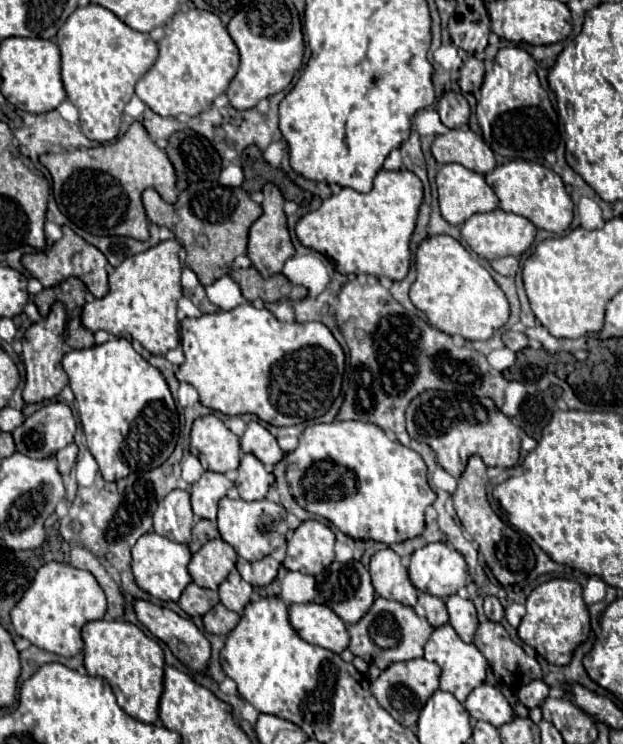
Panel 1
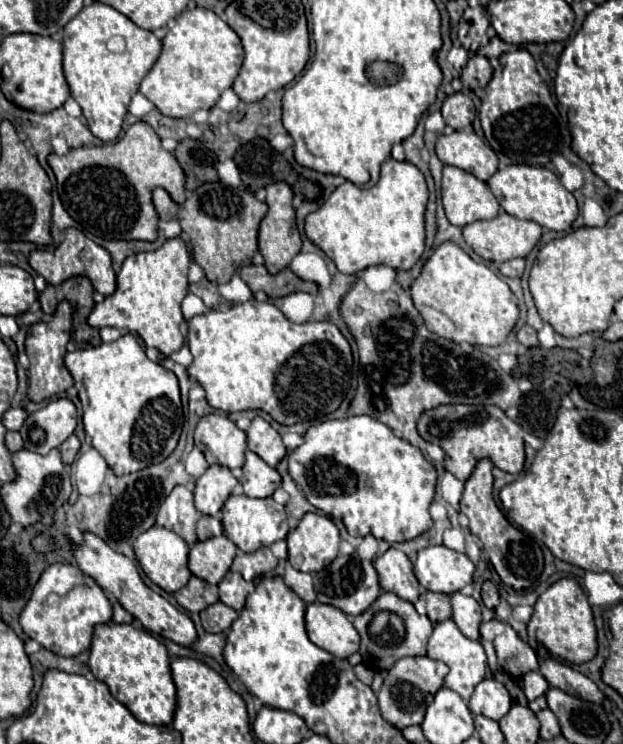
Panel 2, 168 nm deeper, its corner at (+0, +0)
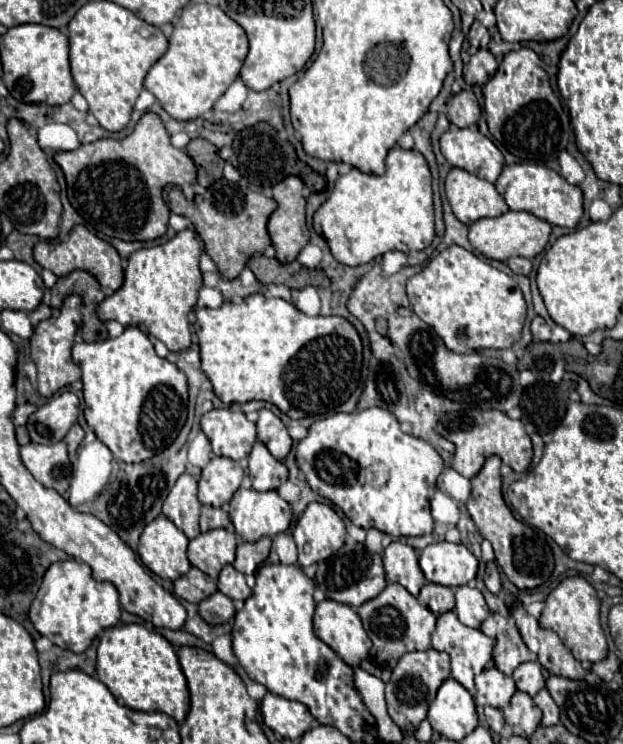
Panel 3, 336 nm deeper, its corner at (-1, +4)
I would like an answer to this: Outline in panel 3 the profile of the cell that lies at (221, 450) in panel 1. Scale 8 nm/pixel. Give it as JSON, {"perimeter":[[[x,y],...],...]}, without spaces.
{"perimeter":[[[212,409],[202,415],[200,429],[210,439],[214,455],[234,461],[248,457],[256,441],[256,425],[242,411]]]}

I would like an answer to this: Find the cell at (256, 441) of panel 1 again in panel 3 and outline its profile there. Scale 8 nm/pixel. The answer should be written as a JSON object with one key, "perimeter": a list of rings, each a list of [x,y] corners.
{"perimeter":[[[260,409],[256,421],[256,439],[268,447],[272,457],[284,459],[292,447],[292,439],[284,427],[284,423],[270,411],[270,409]]]}

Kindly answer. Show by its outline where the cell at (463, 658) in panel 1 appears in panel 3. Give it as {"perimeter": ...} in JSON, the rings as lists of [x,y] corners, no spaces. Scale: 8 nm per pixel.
{"perimeter":[[[446,611],[436,621],[436,629],[432,633],[432,649],[444,651],[444,653],[450,655],[450,659],[452,659],[452,671],[450,671],[452,679],[456,679],[460,685],[464,685],[470,693],[474,693],[474,677],[492,659],[492,639],[486,637],[478,629],[470,629],[470,627],[462,625],[454,611]]]}

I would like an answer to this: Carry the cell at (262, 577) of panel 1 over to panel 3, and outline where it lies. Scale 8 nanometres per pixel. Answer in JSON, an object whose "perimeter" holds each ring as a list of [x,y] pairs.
{"perimeter":[[[262,537],[256,543],[242,543],[236,549],[236,561],[232,565],[246,575],[254,575],[258,567],[268,559],[270,547],[272,547],[272,541],[268,537]]]}

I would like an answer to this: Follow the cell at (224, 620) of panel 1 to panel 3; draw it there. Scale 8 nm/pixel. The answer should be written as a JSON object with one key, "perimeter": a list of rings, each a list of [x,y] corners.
{"perimeter":[[[220,591],[214,593],[212,597],[206,597],[198,607],[200,607],[200,617],[210,625],[226,623],[236,613],[236,609],[232,605],[232,599],[222,595]]]}

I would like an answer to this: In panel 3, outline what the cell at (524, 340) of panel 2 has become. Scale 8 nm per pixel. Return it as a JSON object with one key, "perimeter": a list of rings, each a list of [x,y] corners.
{"perimeter":[[[534,317],[530,323],[530,333],[536,341],[548,341],[550,339],[550,327],[542,317]]]}

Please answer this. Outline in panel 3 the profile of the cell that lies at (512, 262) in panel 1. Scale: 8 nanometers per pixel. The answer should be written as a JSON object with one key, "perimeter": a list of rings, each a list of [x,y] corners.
{"perimeter":[[[512,257],[512,259],[508,259],[506,263],[508,263],[508,267],[510,267],[514,273],[520,273],[520,275],[528,275],[530,269],[532,269],[530,259],[526,259],[526,257]]]}

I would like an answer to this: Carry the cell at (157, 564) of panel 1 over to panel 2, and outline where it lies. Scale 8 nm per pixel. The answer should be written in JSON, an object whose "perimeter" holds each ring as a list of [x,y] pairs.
{"perimeter":[[[153,525],[151,529],[147,529],[145,533],[141,533],[135,539],[135,557],[137,557],[143,573],[153,583],[157,583],[161,589],[165,589],[167,593],[179,591],[189,581],[191,571],[187,567],[187,553],[189,553],[187,543],[177,533],[173,533],[165,527],[159,527],[159,525]]]}

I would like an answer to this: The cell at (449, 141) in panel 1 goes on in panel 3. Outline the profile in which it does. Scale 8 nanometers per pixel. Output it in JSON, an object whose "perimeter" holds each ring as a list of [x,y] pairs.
{"perimeter":[[[452,125],[440,137],[440,151],[446,157],[448,165],[474,173],[490,183],[498,179],[504,167],[502,153],[488,137],[478,131],[478,127],[460,129]]]}

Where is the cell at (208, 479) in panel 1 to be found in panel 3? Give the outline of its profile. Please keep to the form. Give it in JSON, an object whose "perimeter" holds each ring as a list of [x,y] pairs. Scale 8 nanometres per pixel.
{"perimeter":[[[214,457],[200,475],[198,481],[198,501],[202,505],[222,507],[226,505],[234,491],[240,487],[244,477],[242,467],[228,457]]]}

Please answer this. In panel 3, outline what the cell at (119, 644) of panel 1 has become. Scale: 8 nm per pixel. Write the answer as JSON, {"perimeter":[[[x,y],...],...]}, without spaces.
{"perimeter":[[[132,623],[108,627],[98,639],[96,673],[120,705],[146,713],[160,711],[174,717],[178,723],[184,721],[190,707],[186,677],[172,645],[160,633],[150,631],[140,623]]]}

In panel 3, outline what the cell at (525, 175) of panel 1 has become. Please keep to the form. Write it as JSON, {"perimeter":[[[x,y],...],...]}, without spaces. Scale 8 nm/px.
{"perimeter":[[[518,163],[518,165],[506,165],[494,183],[496,191],[504,197],[508,207],[512,211],[526,211],[530,215],[536,215],[550,225],[560,225],[560,227],[576,227],[578,221],[582,219],[582,191],[576,185],[570,185],[564,177],[560,177],[556,171],[536,165],[536,163]]]}

